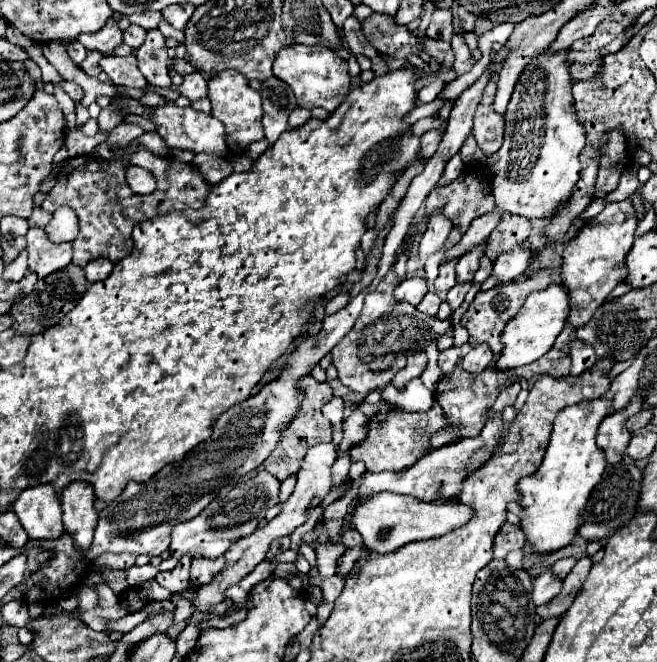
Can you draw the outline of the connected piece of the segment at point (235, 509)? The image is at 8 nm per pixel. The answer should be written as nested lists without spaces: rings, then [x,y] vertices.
[[[260,471],[256,477],[238,483],[224,499],[212,501],[212,505],[208,505],[208,509],[204,509],[192,521],[184,521],[184,523],[174,525],[172,543],[170,543],[172,557],[176,557],[176,559],[180,559],[184,555],[192,555],[192,557],[202,555],[208,559],[222,557],[226,553],[226,549],[244,535],[242,529],[230,529],[230,527],[244,525],[252,517],[268,511],[268,507],[278,503],[278,493],[280,493],[280,481],[266,471]]]

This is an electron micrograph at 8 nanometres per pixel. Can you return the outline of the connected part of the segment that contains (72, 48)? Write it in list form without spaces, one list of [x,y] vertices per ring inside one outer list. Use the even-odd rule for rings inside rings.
[[[72,41],[72,43],[68,45],[68,55],[70,55],[70,59],[78,65],[78,63],[84,61],[84,57],[86,57],[86,49],[84,49],[84,45],[82,45],[80,41]]]

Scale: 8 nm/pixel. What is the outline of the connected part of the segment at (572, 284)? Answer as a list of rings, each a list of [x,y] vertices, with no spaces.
[[[624,199],[620,203],[606,203],[604,211],[598,217],[594,217],[590,225],[584,225],[572,241],[568,241],[562,253],[564,261],[562,261],[560,277],[570,297],[570,315],[568,315],[570,325],[582,327],[586,321],[590,321],[594,311],[604,303],[610,291],[618,283],[622,283],[626,273],[624,259],[634,243],[636,225],[638,219],[630,199]]]

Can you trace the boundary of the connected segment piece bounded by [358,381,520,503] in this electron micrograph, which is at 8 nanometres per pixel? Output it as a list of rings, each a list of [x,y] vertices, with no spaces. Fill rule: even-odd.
[[[520,381],[512,383],[510,387],[506,387],[496,403],[492,405],[490,413],[488,413],[488,421],[482,429],[482,433],[474,439],[460,439],[460,441],[454,441],[450,445],[446,445],[444,449],[436,449],[424,457],[420,457],[416,461],[416,465],[412,465],[410,469],[406,469],[404,473],[366,473],[364,479],[362,479],[362,485],[360,485],[360,497],[358,499],[364,499],[364,497],[372,497],[376,493],[382,493],[382,491],[392,491],[392,493],[400,493],[400,495],[412,495],[412,497],[418,497],[420,501],[426,501],[426,503],[432,503],[432,501],[442,501],[444,497],[454,497],[460,489],[462,489],[462,481],[468,477],[468,473],[480,469],[494,453],[494,449],[500,445],[502,441],[502,433],[504,433],[504,421],[502,421],[502,411],[506,407],[512,407],[516,397],[520,393]]]

